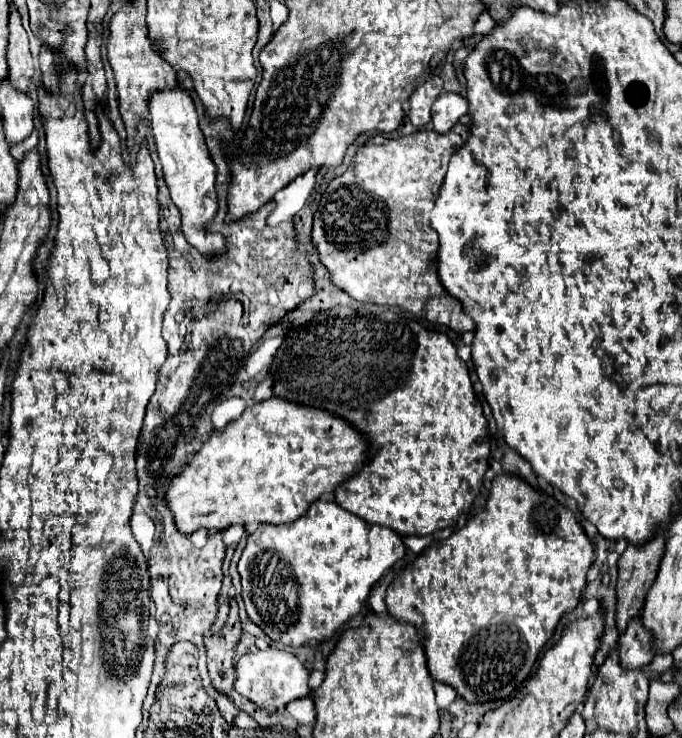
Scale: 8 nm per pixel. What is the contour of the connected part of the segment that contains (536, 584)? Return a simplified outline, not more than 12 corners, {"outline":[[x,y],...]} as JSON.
{"outline":[[500,473],[386,591],[434,681],[508,699],[594,545]]}

